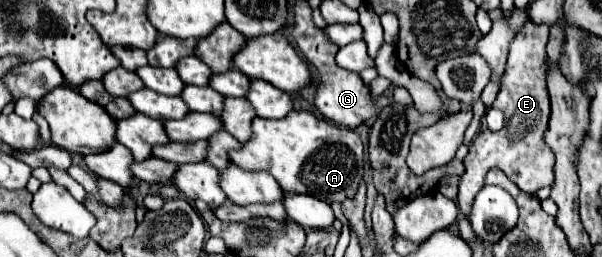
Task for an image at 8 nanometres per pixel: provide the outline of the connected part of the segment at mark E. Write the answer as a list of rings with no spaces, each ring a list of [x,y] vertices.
[[[525,22],[509,44],[509,60],[505,68],[505,76],[501,80],[501,90],[493,102],[493,108],[499,108],[505,114],[505,126],[499,132],[485,130],[477,134],[469,154],[465,156],[465,174],[459,182],[459,196],[457,206],[459,210],[469,216],[473,200],[477,192],[485,186],[485,176],[491,168],[501,168],[511,182],[515,182],[525,192],[537,192],[543,186],[553,182],[553,166],[555,154],[545,144],[543,134],[549,122],[549,92],[547,92],[547,46],[549,28],[535,26],[533,22]]]

